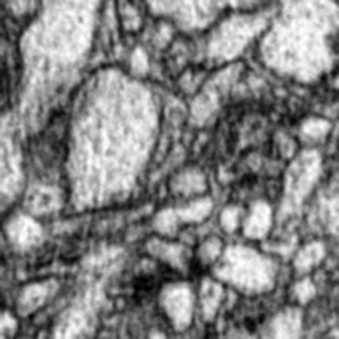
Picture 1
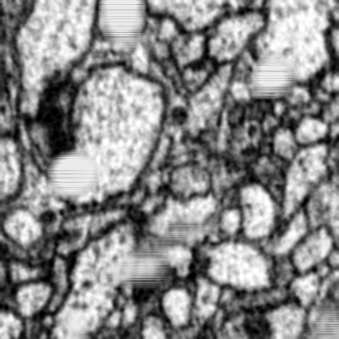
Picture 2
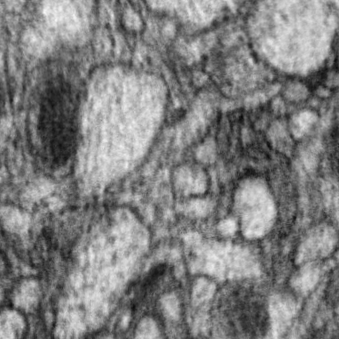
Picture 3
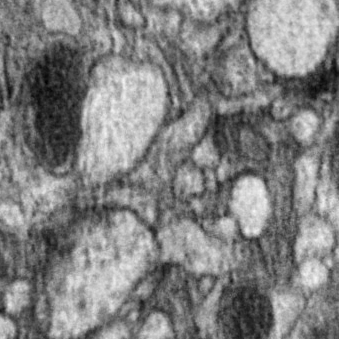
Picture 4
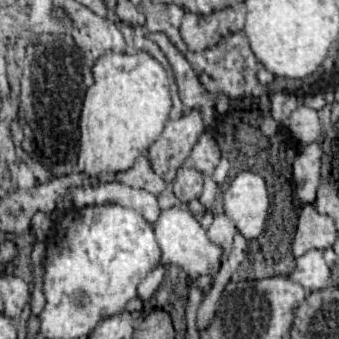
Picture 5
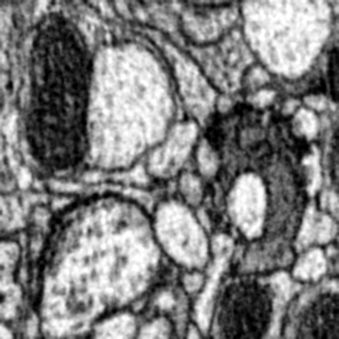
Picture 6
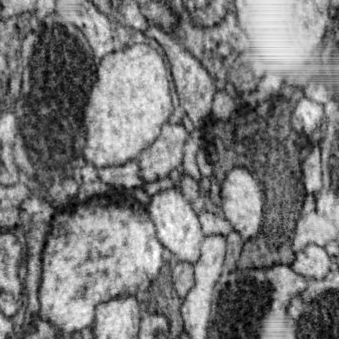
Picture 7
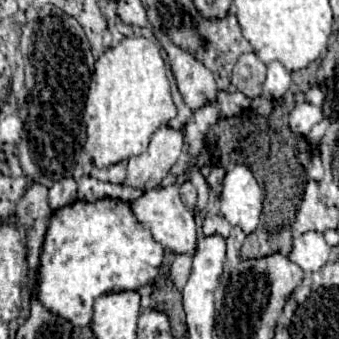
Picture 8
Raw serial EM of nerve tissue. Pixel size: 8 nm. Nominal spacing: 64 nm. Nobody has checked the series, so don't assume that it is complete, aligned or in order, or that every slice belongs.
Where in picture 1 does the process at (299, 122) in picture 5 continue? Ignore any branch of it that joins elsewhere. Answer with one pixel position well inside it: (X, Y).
(314, 131)

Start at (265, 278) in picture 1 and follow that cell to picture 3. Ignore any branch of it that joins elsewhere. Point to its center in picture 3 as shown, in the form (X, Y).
(226, 260)

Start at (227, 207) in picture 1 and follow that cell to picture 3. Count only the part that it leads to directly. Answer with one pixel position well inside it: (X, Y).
(228, 227)

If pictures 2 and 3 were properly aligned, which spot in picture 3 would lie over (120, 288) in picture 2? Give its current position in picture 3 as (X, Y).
(116, 292)

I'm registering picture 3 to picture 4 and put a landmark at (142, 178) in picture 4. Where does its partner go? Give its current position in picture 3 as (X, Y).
(143, 177)

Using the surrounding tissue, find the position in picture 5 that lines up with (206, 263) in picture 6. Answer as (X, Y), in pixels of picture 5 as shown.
(203, 260)

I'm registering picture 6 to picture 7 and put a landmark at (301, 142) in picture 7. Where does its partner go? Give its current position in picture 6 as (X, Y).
(301, 144)

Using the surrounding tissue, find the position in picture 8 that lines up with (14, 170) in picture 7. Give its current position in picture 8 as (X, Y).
(18, 168)

